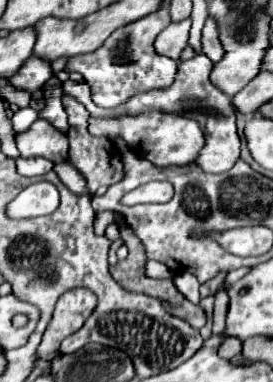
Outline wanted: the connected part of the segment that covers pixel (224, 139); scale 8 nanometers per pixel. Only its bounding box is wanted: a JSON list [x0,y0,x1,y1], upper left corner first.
[61,54,241,174]

